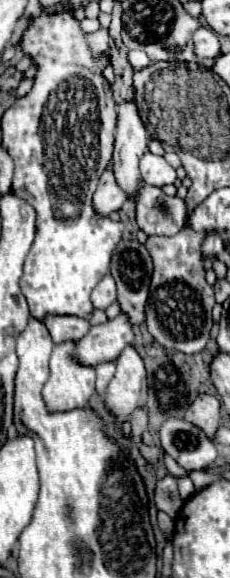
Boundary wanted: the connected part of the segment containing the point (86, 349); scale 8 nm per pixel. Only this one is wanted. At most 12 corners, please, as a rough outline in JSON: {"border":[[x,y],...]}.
{"border":[[125,312],[91,326],[77,342],[85,366],[115,360],[133,344]]}

